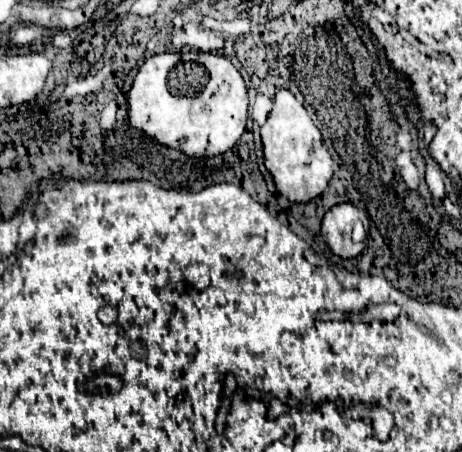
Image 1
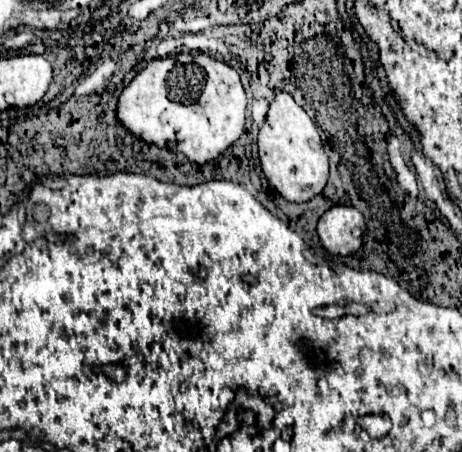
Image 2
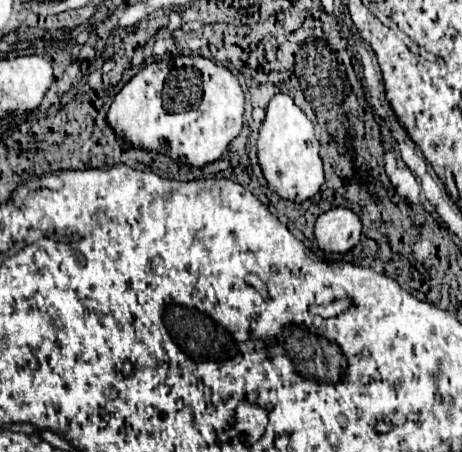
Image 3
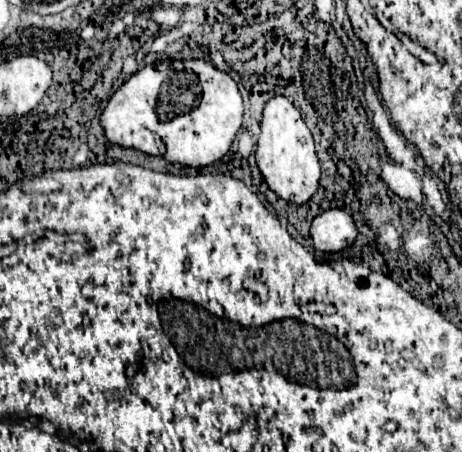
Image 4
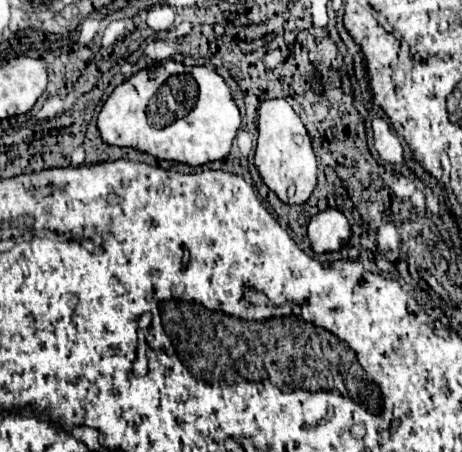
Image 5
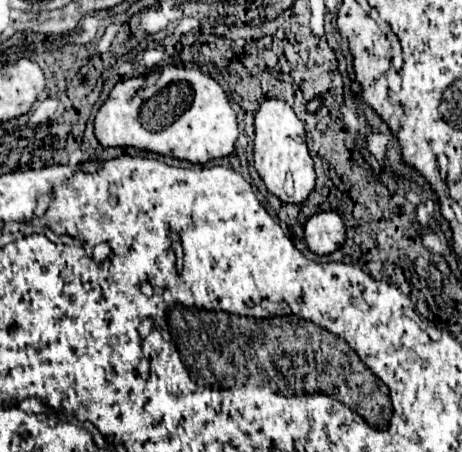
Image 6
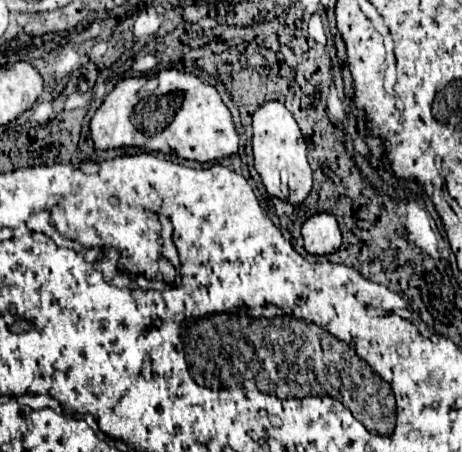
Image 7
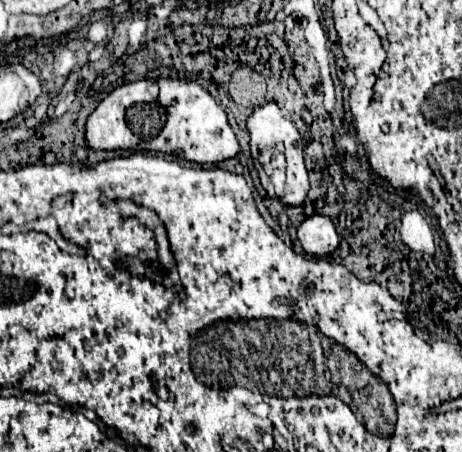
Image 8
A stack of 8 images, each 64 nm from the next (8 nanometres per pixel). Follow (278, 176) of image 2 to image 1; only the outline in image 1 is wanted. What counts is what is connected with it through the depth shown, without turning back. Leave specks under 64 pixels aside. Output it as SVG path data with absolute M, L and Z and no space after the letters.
M280 90L276 94L272 112L262 126L262 144L266 158L264 164L282 196L286 196L290 202L308 202L324 192L334 174L334 160L314 120L290 90Z

